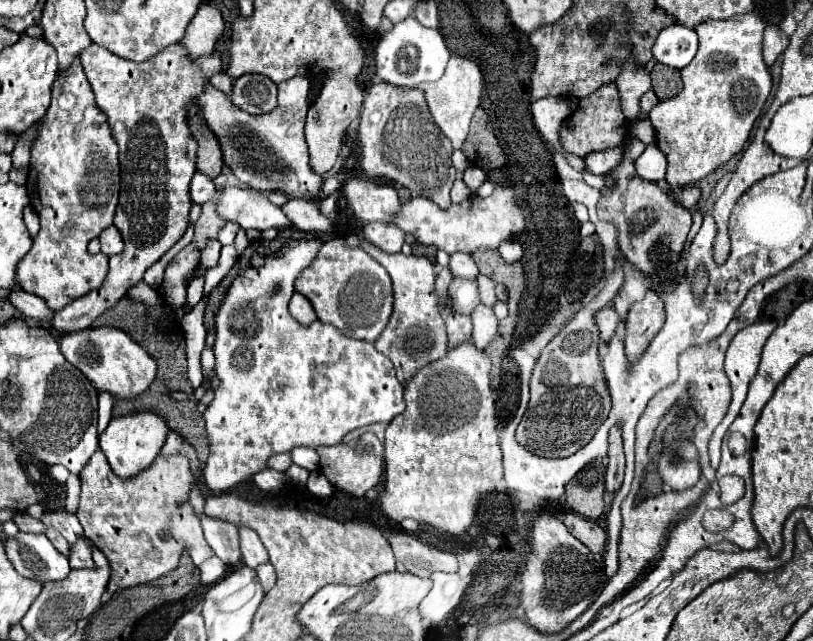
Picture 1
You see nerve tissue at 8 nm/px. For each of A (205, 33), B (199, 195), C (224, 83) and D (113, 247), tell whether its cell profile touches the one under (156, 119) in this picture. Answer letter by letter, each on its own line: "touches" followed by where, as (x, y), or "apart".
A: touches (191, 57)
B: touches (189, 189)
C: touches (214, 73)
D: touches (122, 238)

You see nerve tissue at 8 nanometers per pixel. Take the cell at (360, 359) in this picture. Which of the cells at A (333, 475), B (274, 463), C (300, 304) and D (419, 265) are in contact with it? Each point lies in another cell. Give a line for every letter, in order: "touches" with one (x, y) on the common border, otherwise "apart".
A: touches (324, 445)
B: touches (274, 455)
C: touches (293, 316)
D: touches (390, 360)

